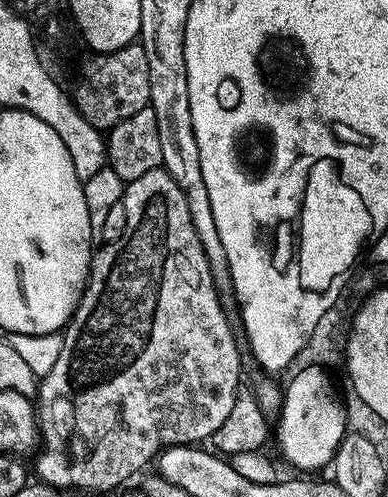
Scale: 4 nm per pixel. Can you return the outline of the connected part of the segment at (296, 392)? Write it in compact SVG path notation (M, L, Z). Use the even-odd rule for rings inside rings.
M312 367L302 369L297 375L291 376L283 388L284 404L280 407L280 413L274 423L274 441L280 450L280 455L292 467L297 467L300 473L316 473L319 467L327 468L335 457L335 451L342 442L344 436L349 433L347 423L347 409L341 392L336 392L332 379L324 367Z

